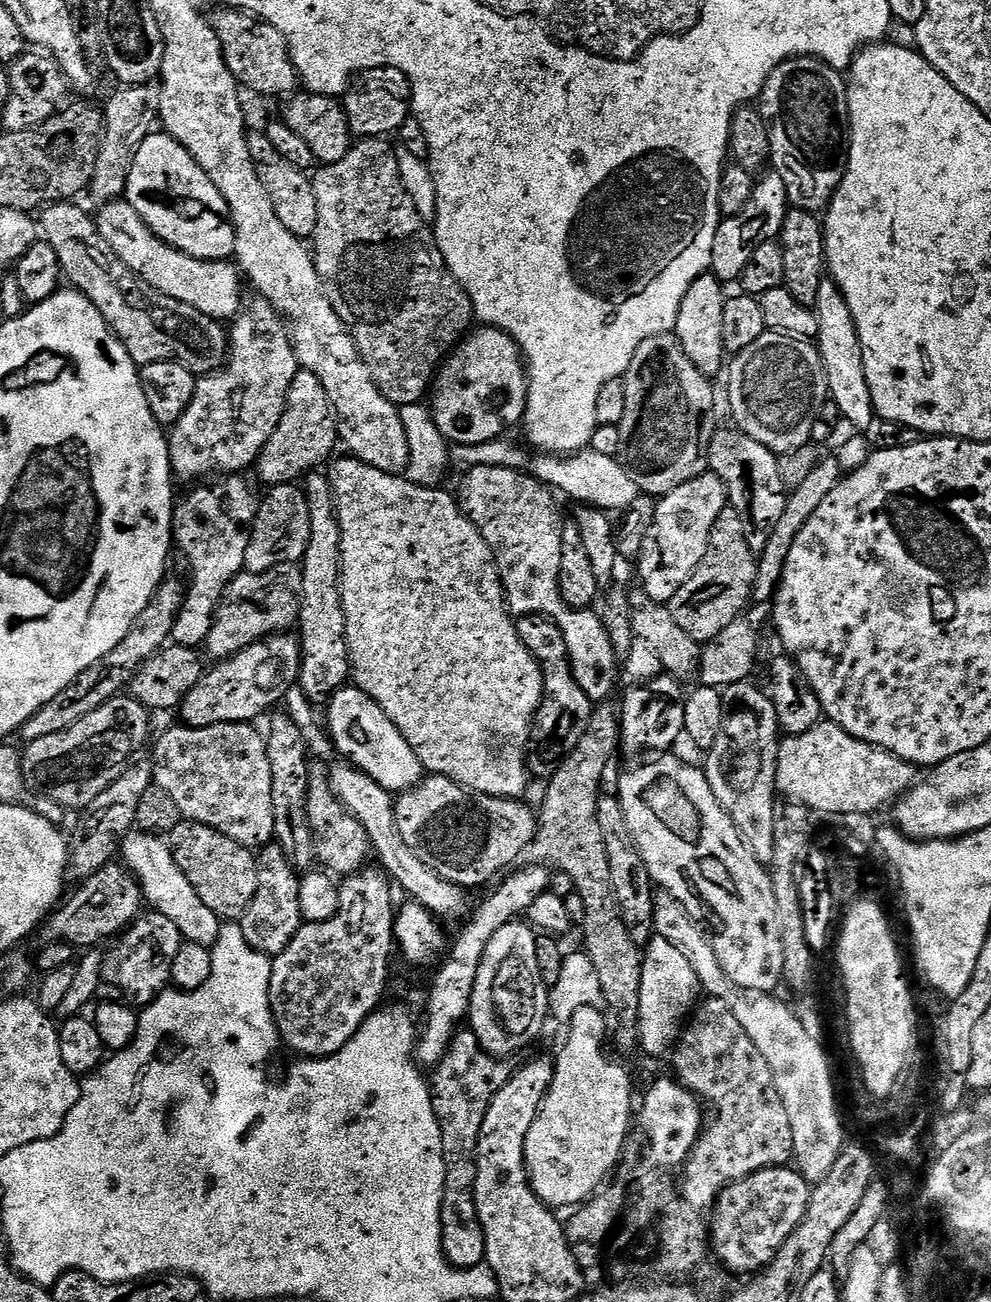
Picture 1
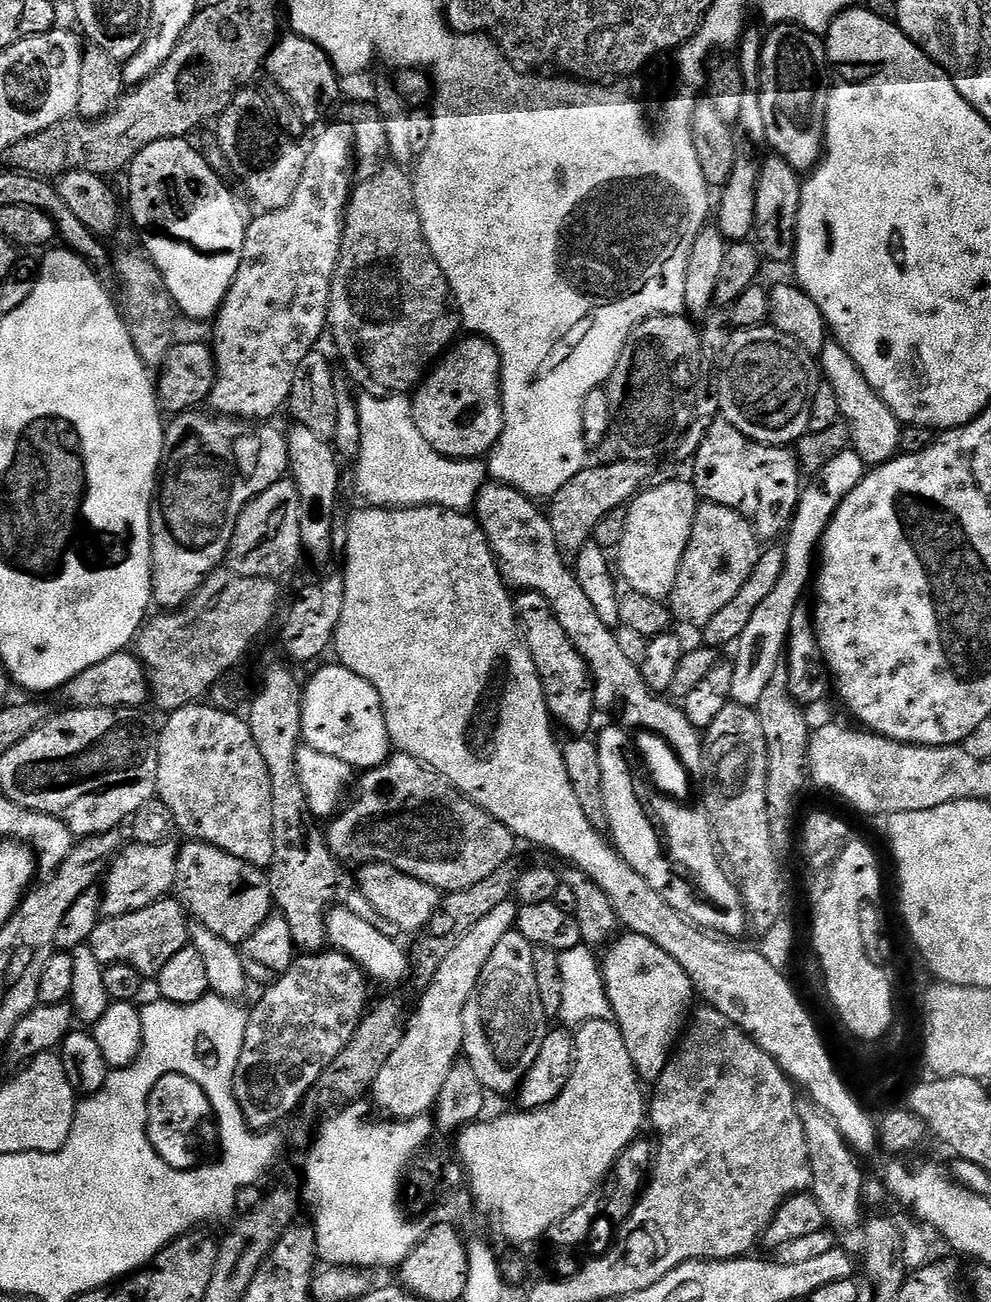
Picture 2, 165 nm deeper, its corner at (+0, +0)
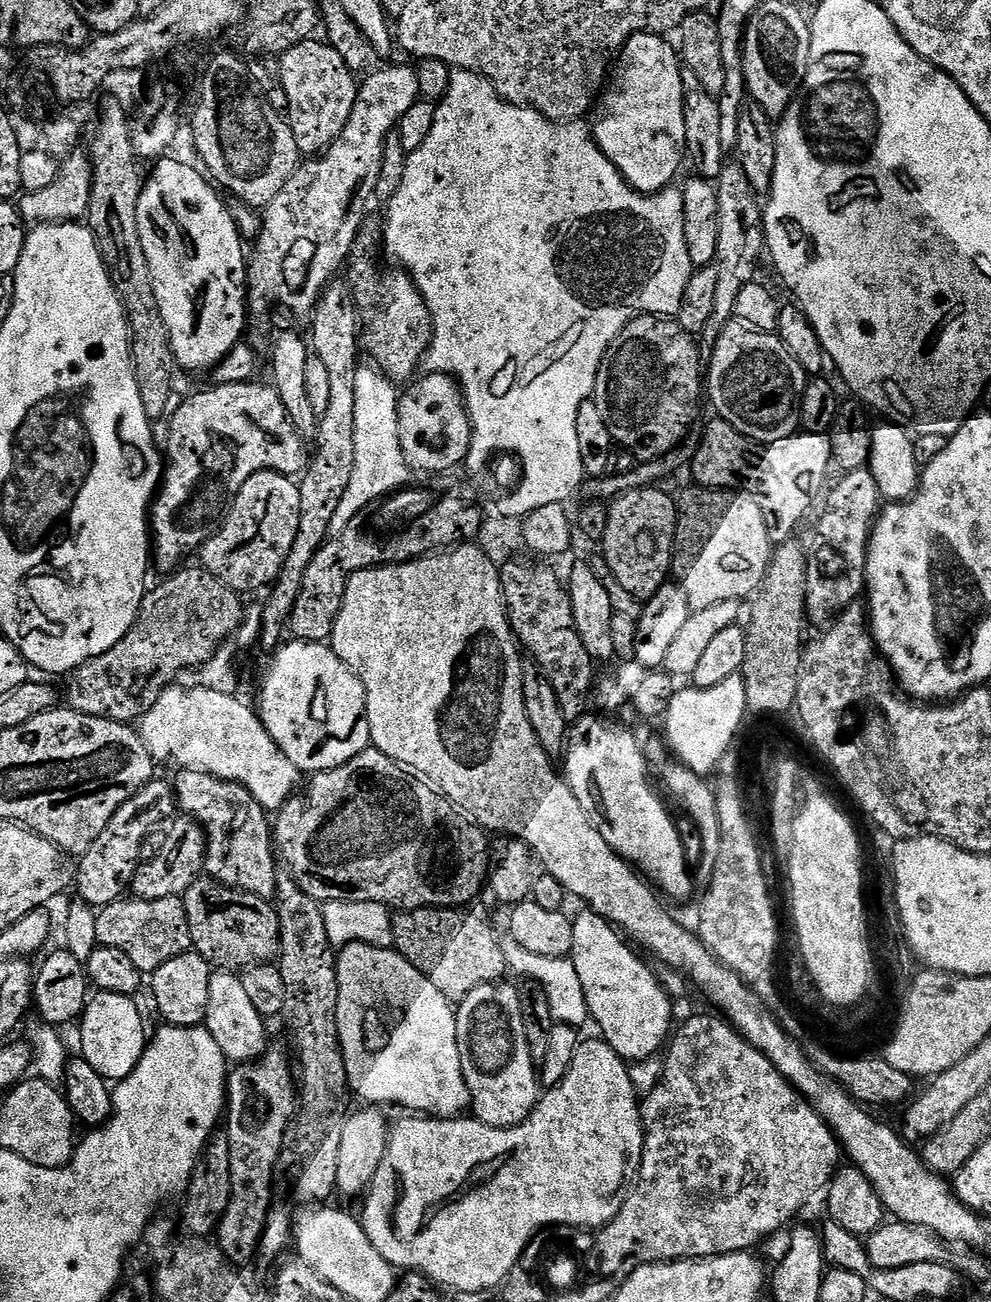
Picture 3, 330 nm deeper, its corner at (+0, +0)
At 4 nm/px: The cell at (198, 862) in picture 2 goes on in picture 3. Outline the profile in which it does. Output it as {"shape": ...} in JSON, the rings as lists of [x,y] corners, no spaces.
{"shape":[[[201,878],[189,886],[182,897],[195,951],[203,953],[216,966],[227,966],[232,970],[244,970],[253,964],[271,961],[280,950],[280,914],[271,899],[253,892],[232,888],[215,878]]]}

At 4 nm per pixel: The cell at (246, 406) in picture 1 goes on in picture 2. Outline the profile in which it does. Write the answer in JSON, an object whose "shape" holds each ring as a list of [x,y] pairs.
{"shape":[[[351,123],[332,124],[316,140],[316,145],[307,149],[304,158],[302,178],[298,180],[298,190],[294,192],[294,198],[285,208],[279,208],[273,212],[261,211],[256,221],[249,223],[244,230],[244,249],[242,250],[242,262],[238,266],[238,274],[222,302],[220,311],[214,317],[216,333],[210,339],[210,347],[216,353],[216,385],[210,397],[210,408],[213,413],[221,416],[231,416],[238,420],[249,422],[268,422],[272,415],[288,403],[288,395],[294,386],[294,374],[299,364],[307,355],[317,347],[320,335],[325,335],[328,328],[328,303],[332,293],[332,277],[336,274],[336,263],[340,252],[344,249],[344,214],[348,210],[348,199],[352,197],[354,187],[354,141],[352,138]]]}

